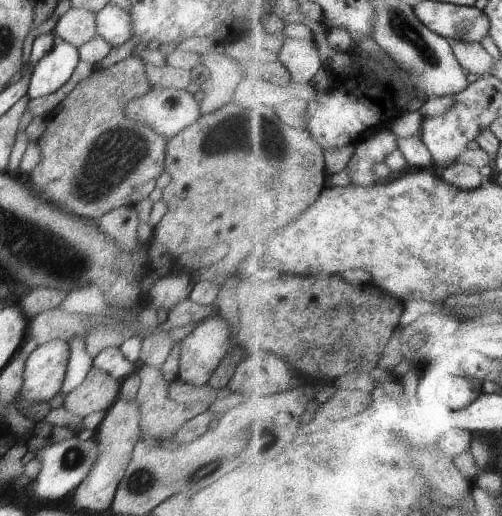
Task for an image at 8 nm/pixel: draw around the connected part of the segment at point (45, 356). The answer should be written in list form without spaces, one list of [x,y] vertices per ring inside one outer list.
[[[54,339],[39,345],[26,360],[23,385],[17,396],[26,405],[49,402],[61,392],[70,359],[67,340]]]

